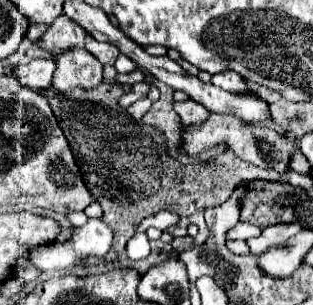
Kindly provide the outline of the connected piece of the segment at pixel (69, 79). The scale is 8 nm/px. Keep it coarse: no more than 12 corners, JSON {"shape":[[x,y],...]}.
{"shape":[[87,50],[55,58],[53,88],[93,88],[103,64]]}

